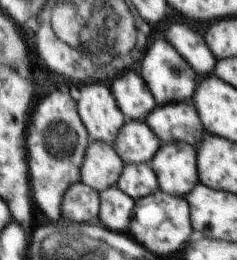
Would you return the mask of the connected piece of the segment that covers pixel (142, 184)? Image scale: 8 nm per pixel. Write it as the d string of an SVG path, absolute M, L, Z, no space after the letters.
M126 163L116 187L134 201L159 190L156 174L146 163Z

